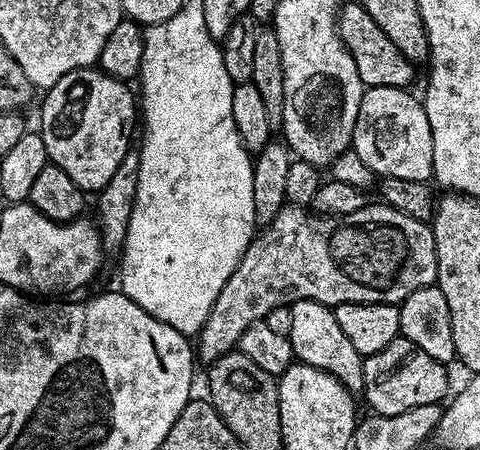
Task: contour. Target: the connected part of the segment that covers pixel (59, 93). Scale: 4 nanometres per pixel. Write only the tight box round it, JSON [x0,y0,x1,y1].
[38,67,138,193]

